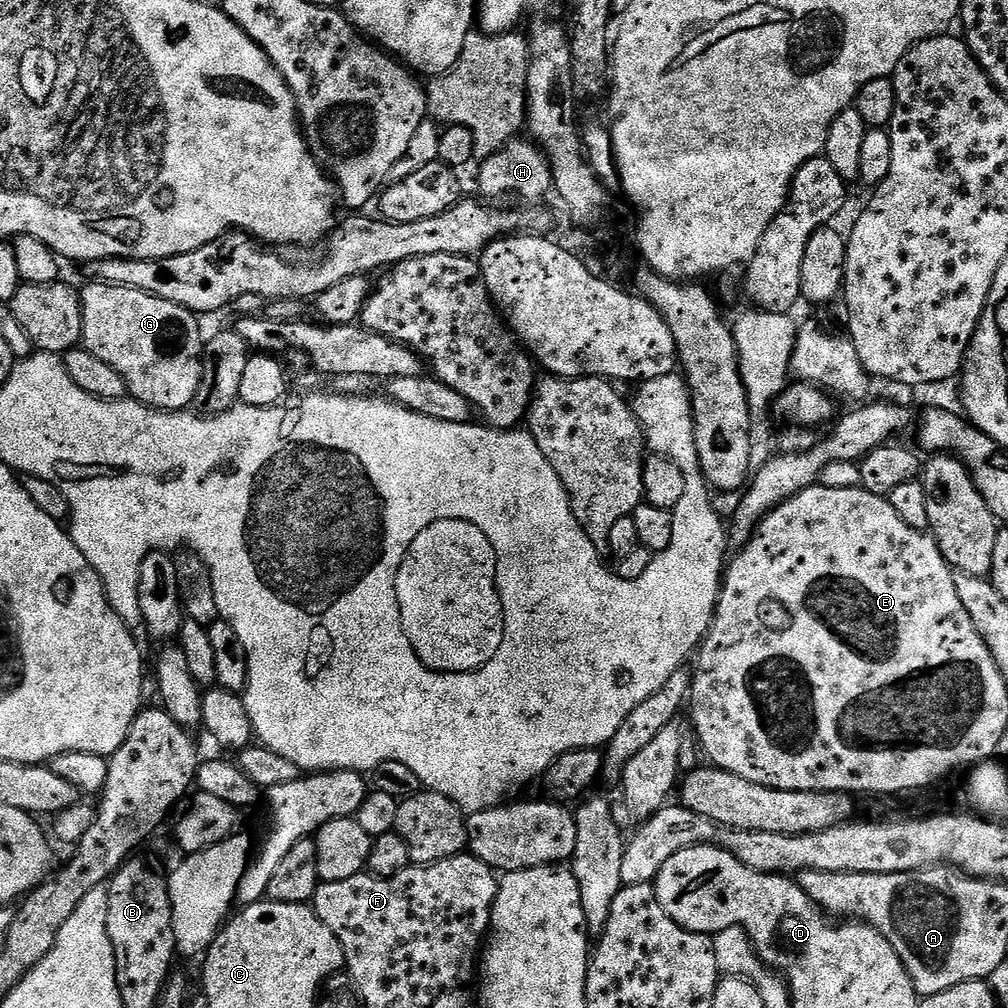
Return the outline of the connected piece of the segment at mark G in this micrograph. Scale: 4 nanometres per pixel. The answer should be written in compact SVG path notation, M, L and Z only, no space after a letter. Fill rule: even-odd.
M95 282L83 286L80 292L83 347L122 374L131 399L158 412L191 409L192 399L202 382L206 343L205 333L200 333L200 324L196 321L199 320L197 313L142 290Z

